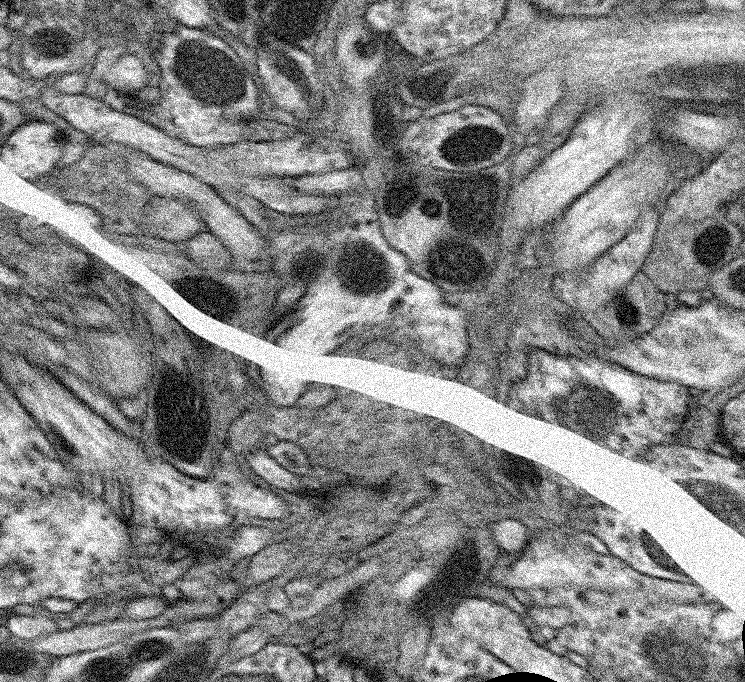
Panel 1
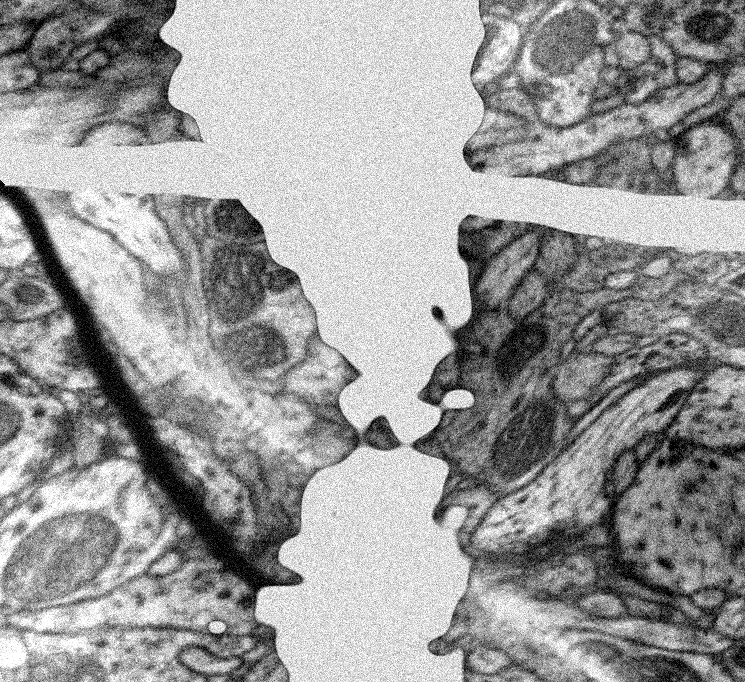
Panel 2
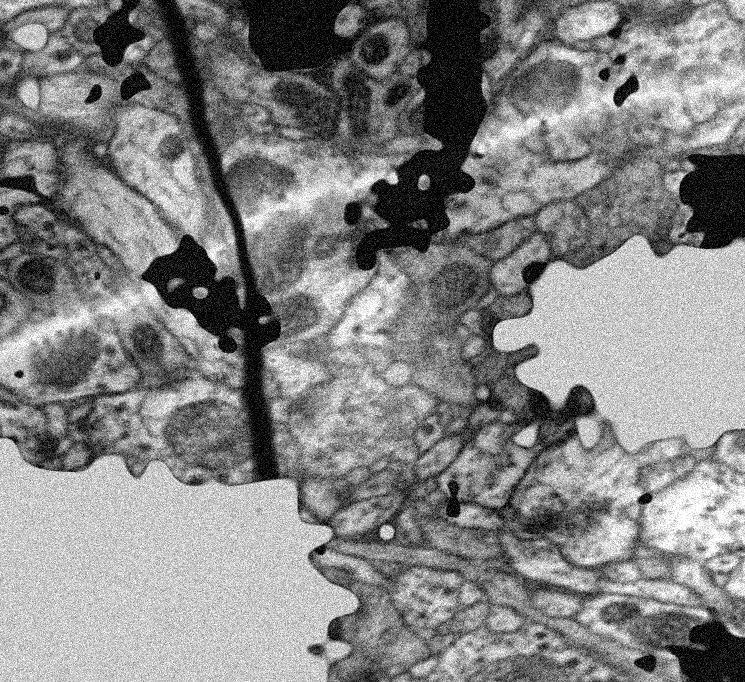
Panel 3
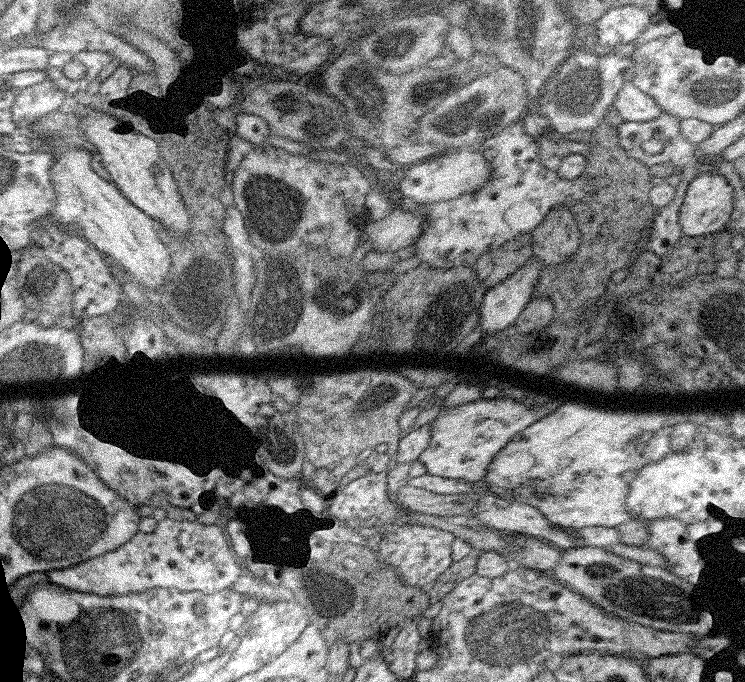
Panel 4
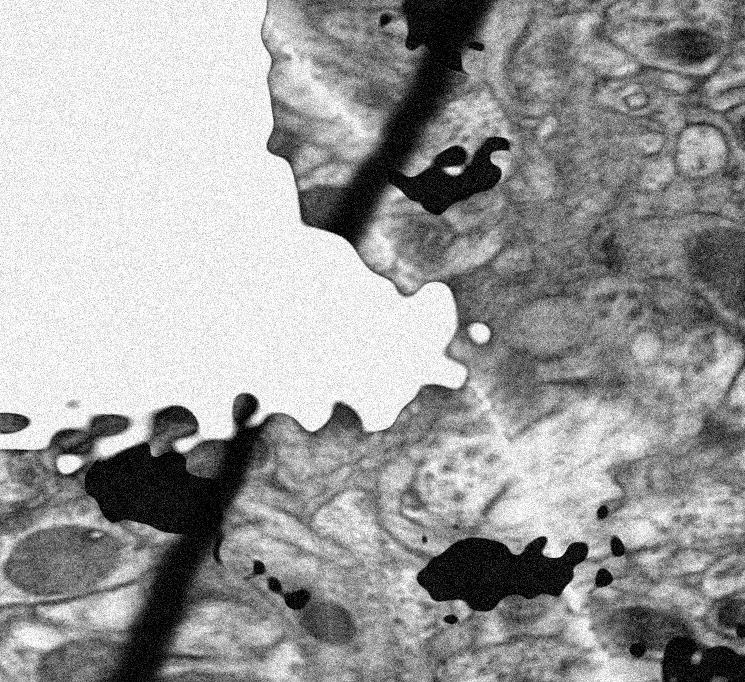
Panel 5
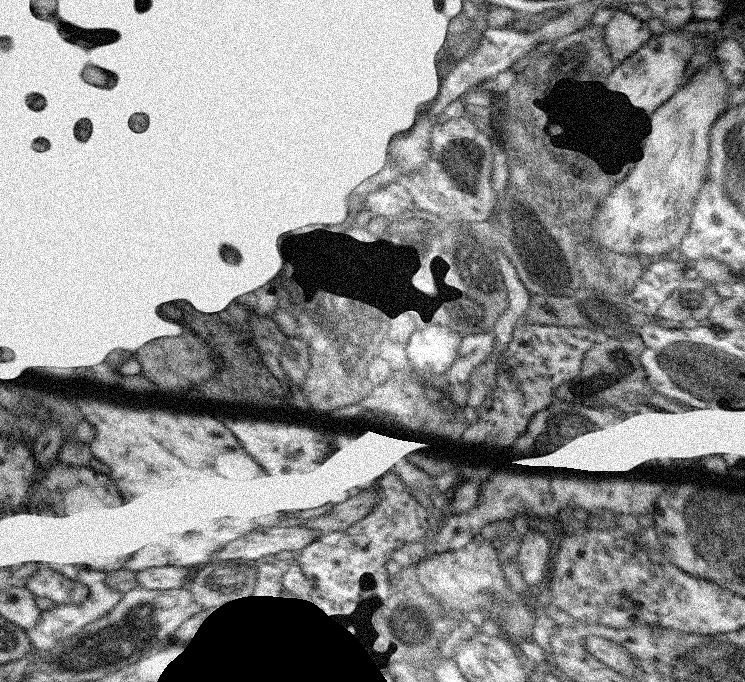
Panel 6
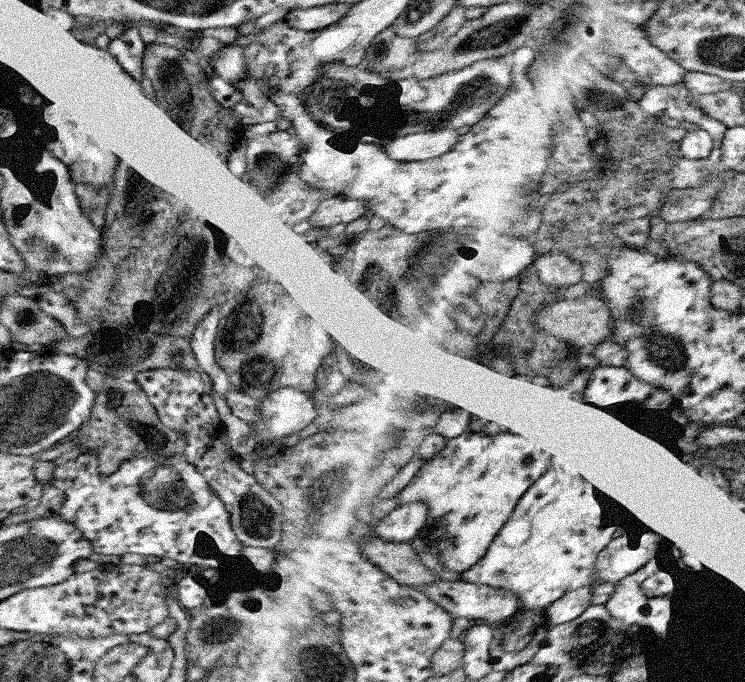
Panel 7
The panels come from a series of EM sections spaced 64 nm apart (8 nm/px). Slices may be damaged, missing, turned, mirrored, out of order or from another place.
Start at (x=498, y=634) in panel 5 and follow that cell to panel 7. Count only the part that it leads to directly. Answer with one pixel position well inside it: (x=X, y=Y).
(x=476, y=659)

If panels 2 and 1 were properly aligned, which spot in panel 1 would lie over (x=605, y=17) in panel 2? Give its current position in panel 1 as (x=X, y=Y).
(x=167, y=43)

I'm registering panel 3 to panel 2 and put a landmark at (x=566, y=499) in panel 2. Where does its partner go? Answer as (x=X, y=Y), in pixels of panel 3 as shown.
(x=599, y=472)

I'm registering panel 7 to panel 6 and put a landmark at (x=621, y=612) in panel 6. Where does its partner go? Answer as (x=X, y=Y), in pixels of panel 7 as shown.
(x=120, y=617)

